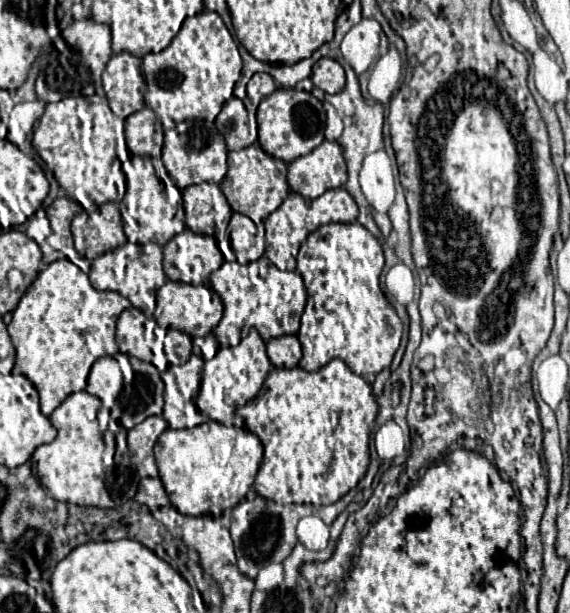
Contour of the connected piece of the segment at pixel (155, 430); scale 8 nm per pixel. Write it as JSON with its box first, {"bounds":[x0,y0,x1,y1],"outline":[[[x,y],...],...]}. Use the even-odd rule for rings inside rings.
{"bounds":[128,416,168,476],"outline":[[[150,416],[128,432],[128,448],[140,476],[158,476],[152,448],[166,428],[168,424],[162,416]]]}

